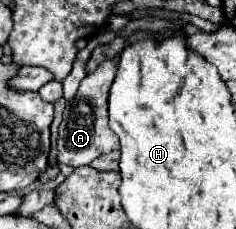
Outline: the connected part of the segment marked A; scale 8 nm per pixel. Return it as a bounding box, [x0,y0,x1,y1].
[57,54,119,168]

